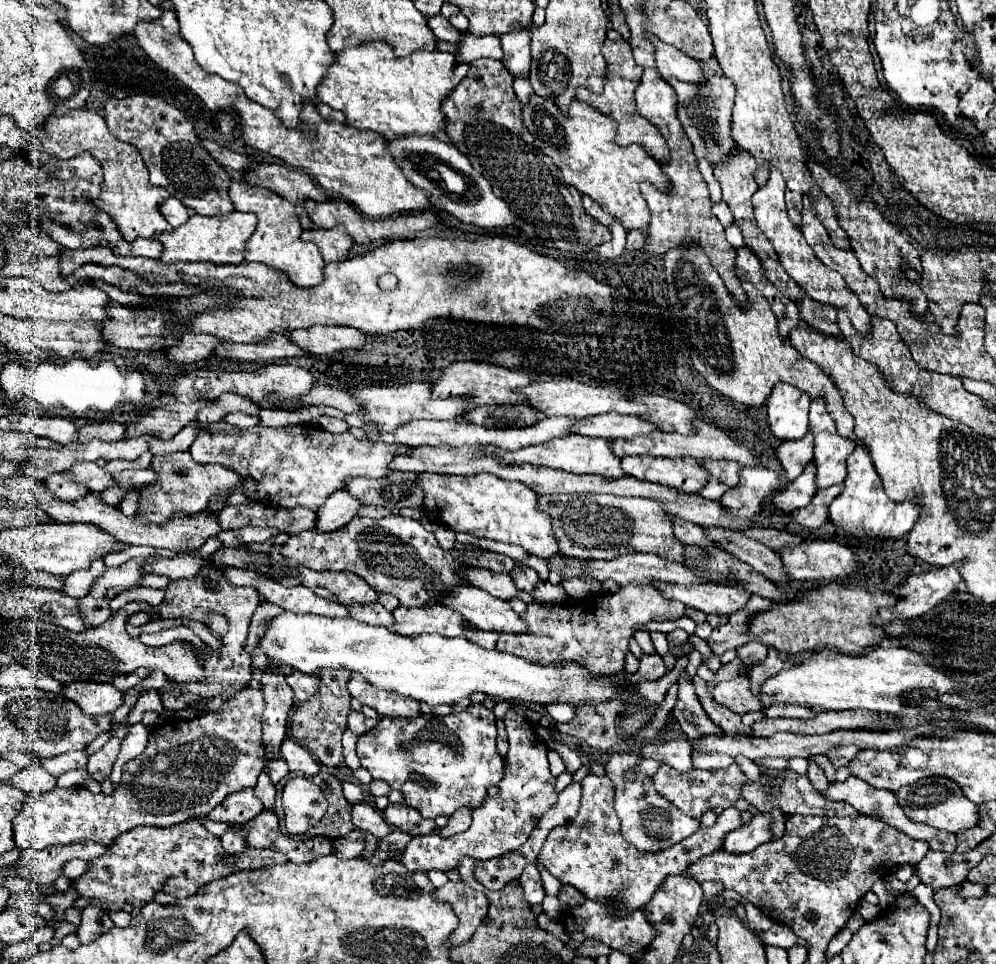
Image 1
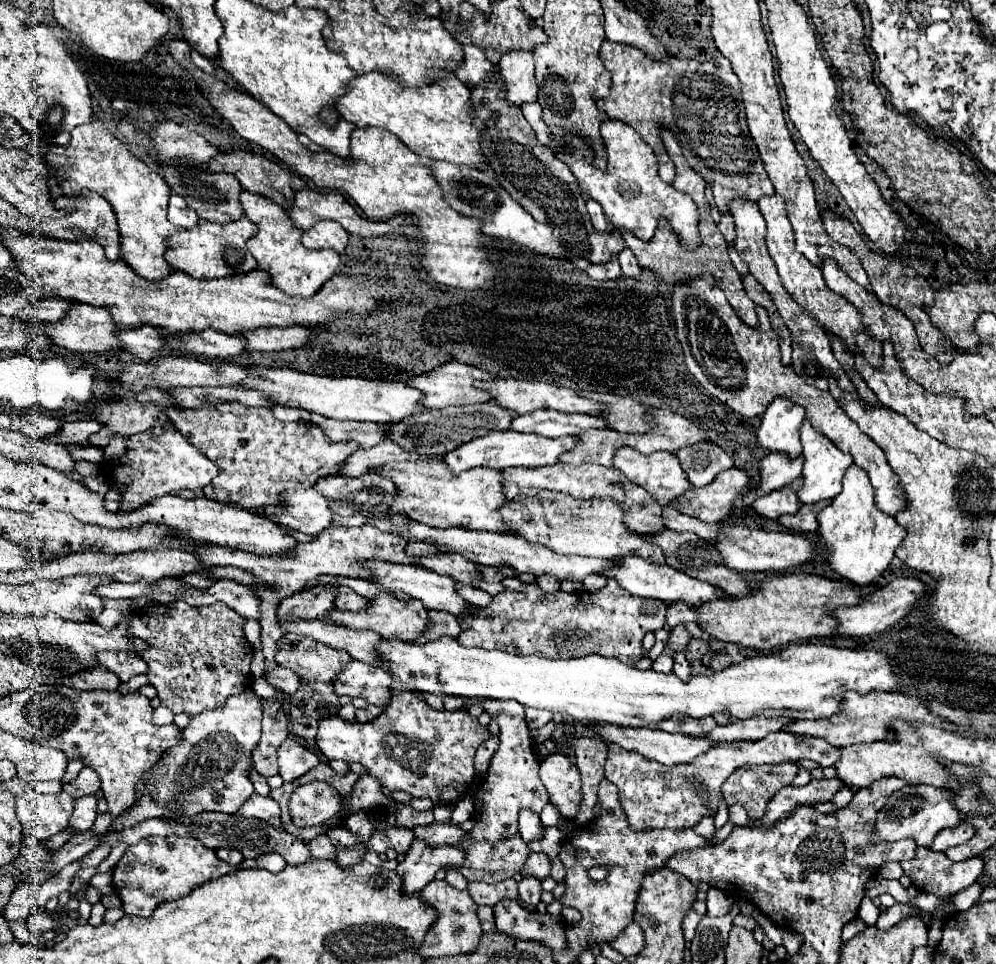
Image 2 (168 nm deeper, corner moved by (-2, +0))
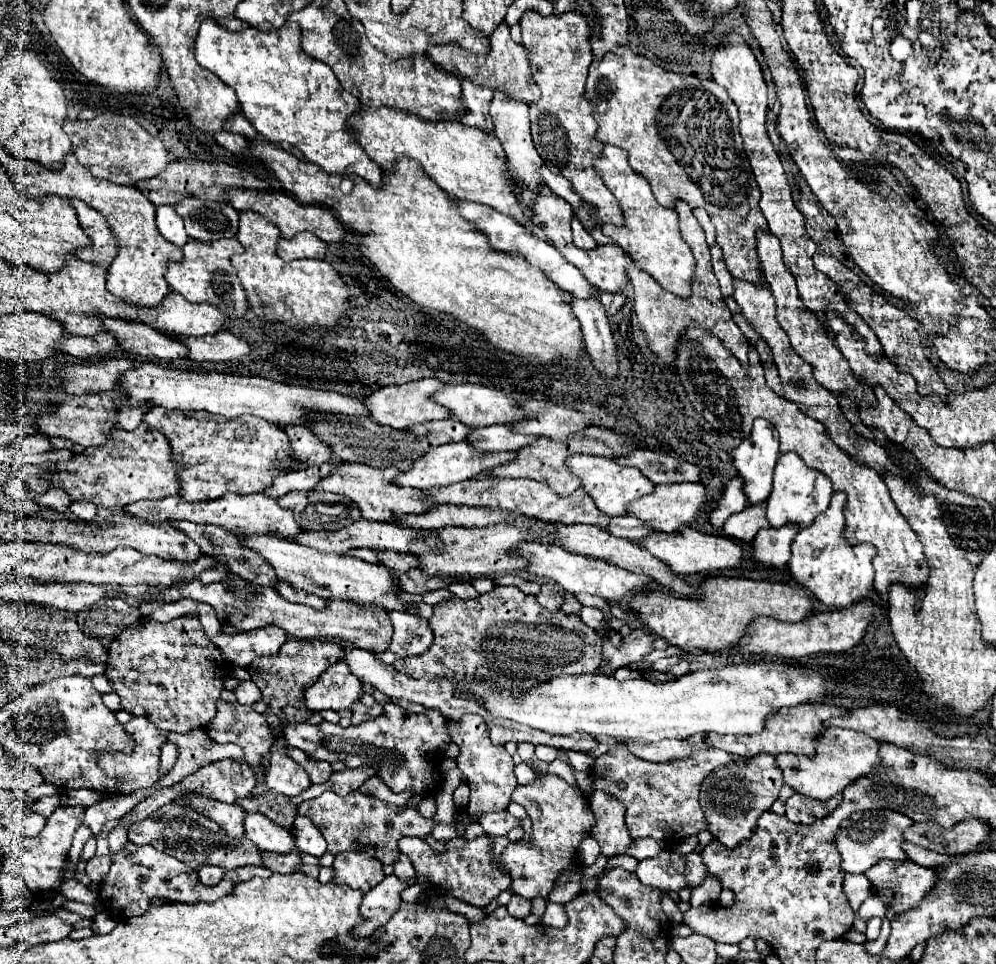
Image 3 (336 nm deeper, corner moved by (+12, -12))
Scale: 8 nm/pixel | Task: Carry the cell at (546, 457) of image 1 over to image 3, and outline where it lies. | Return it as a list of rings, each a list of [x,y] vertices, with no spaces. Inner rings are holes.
[[[467,441],[461,443],[449,443],[449,445],[441,445],[437,449],[427,451],[421,459],[417,459],[413,463],[413,469],[403,473],[397,483],[403,487],[417,487],[417,489],[431,489],[431,487],[443,487],[443,485],[451,485],[457,481],[467,481],[477,477],[483,471],[495,469],[497,465],[507,465],[509,461],[513,461],[513,457],[517,457],[515,451],[505,451],[505,453],[489,453],[489,451],[481,451],[481,449],[473,449],[473,445],[469,445]]]

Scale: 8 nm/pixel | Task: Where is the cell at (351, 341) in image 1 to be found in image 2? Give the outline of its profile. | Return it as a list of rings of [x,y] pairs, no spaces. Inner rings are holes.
[[[261,327],[245,331],[241,337],[247,339],[247,351],[285,351],[303,345],[309,335],[311,329],[305,327]]]

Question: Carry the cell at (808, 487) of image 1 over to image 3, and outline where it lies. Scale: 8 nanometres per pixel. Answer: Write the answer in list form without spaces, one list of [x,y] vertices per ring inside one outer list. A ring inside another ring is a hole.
[[[763,501],[763,503],[751,505],[751,507],[743,509],[741,513],[729,517],[725,527],[723,527],[723,531],[727,531],[729,537],[735,537],[735,539],[745,541],[745,543],[751,543],[759,529],[769,527],[769,521],[765,517],[765,505],[767,503]]]

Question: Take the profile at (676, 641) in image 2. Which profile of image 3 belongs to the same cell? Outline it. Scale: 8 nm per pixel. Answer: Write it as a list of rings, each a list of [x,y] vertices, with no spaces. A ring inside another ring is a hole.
[[[643,629],[631,631],[631,635],[625,637],[625,643],[619,649],[615,649],[605,639],[605,645],[603,645],[603,653],[605,653],[603,673],[609,675],[615,669],[621,669],[621,667],[627,667],[631,663],[641,661],[645,655],[649,655],[649,649],[653,649],[653,635],[645,633]]]

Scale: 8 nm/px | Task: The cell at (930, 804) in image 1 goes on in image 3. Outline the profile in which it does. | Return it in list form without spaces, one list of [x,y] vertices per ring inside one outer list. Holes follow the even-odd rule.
[[[875,809],[875,811],[863,811],[853,813],[849,819],[841,823],[841,829],[835,837],[835,845],[841,853],[841,869],[845,873],[865,873],[871,865],[875,865],[879,859],[907,859],[903,849],[903,831],[909,829],[913,821],[897,811],[891,809]]]

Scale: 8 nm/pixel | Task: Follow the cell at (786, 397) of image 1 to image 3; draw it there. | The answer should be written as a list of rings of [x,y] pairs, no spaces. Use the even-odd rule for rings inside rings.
[[[755,419],[751,435],[741,441],[741,445],[733,451],[733,465],[739,471],[739,477],[745,481],[745,495],[749,497],[749,503],[761,503],[769,497],[771,485],[773,485],[773,469],[779,459],[779,437],[773,429],[773,423],[765,419]]]

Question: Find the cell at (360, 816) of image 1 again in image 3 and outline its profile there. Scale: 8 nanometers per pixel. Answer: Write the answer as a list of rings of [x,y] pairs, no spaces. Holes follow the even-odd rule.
[[[399,853],[397,855],[397,861],[393,863],[393,873],[401,879],[401,881],[405,881],[407,885],[413,885],[413,883],[417,883],[417,875],[415,875],[415,869],[413,869],[413,865],[411,865],[411,861],[403,855],[403,853]]]

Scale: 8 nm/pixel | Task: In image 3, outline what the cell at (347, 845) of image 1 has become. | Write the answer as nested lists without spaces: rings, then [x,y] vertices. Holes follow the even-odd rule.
[[[297,849],[289,851],[289,853],[263,853],[263,865],[269,867],[275,873],[297,873],[301,867],[301,855]]]

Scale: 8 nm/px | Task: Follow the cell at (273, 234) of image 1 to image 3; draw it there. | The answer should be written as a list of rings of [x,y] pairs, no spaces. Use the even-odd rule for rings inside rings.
[[[253,211],[239,213],[237,239],[245,247],[243,255],[231,259],[241,285],[247,291],[247,301],[255,315],[267,321],[285,321],[295,327],[335,327],[347,311],[347,289],[339,273],[325,261],[302,259],[286,263],[277,255],[279,229]]]

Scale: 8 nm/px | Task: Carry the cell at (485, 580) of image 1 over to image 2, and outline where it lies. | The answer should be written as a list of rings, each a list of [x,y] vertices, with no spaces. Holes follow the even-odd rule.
[[[433,553],[433,555],[421,555],[419,565],[425,569],[431,569],[435,573],[447,573],[455,581],[461,583],[479,583],[481,573],[477,571],[475,563],[467,561],[465,557],[459,557],[457,553]]]

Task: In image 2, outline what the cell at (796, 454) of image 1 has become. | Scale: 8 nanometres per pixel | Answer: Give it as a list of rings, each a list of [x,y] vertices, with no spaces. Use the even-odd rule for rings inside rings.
[[[769,453],[759,463],[759,485],[753,489],[757,495],[767,495],[775,489],[781,489],[783,485],[791,483],[799,477],[799,469],[803,467],[803,457],[789,459],[783,453]]]

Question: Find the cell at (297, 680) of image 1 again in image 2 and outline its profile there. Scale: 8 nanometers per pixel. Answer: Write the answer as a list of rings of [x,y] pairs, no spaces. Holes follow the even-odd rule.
[[[275,667],[275,669],[267,669],[263,673],[263,677],[267,679],[269,685],[273,685],[275,689],[283,691],[283,693],[295,693],[301,685],[301,679],[291,671],[291,669],[283,669],[283,667]]]

